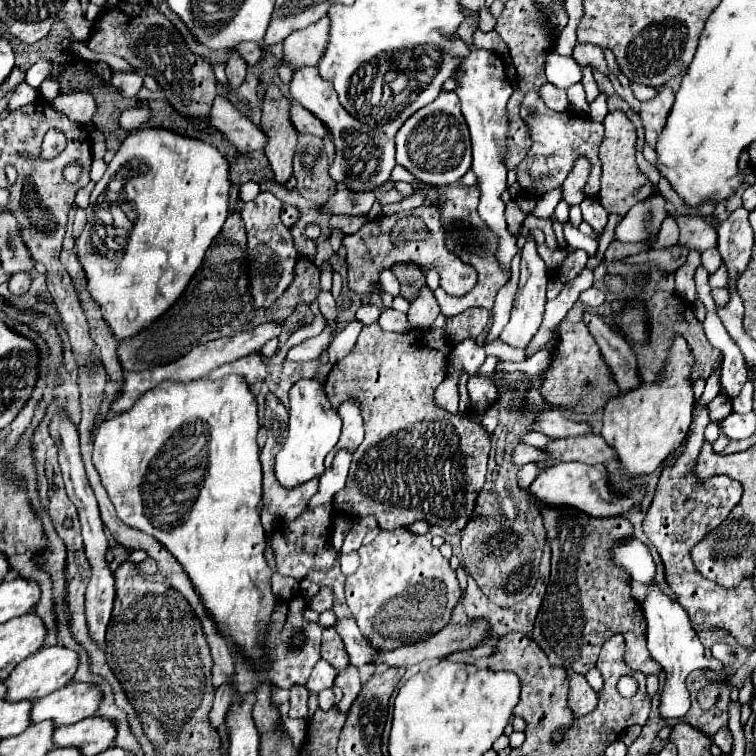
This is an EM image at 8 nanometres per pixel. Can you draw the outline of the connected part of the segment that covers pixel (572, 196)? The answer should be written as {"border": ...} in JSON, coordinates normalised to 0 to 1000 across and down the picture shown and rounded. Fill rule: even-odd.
{"border":[[[765,206],[759,214],[759,222],[754,225],[751,235],[743,243],[743,265],[749,265],[754,272],[767,270],[772,259],[772,243],[778,238],[778,230],[783,225],[783,217],[775,206]]]}

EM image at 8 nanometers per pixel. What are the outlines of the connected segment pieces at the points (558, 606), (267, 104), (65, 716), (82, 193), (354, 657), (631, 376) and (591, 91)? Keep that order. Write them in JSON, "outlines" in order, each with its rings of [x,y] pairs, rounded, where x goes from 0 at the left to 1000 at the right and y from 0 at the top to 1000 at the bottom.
{"outlines":[[[[720,667],[714,669],[714,680],[720,685],[722,712],[730,725],[730,759],[706,823],[706,849],[722,862],[730,881],[775,892],[788,884],[794,857],[804,841],[825,836],[831,852],[825,873],[831,881],[852,889],[854,894],[870,894],[876,884],[854,857],[854,823],[847,799],[833,788],[831,759],[820,759],[820,754],[810,749],[802,730],[810,717],[839,704],[833,688],[825,683],[783,685],[754,669]]],[[[357,111],[347,138],[344,167],[357,180],[349,201],[368,243],[378,243],[386,233],[386,209],[394,190],[394,175],[384,159],[384,140],[386,135],[370,122],[370,116]]],[[[93,902],[82,913],[74,913],[42,934],[42,955],[71,952],[74,960],[98,958],[116,947],[124,947],[132,937],[135,915],[132,907],[116,902]]],[[[120,239],[116,245],[107,249],[99,262],[99,270],[103,274],[114,275],[118,271],[118,262],[120,258],[122,251],[124,250],[126,241]]],[[[466,817],[447,820],[444,828],[447,828],[447,839],[452,841],[458,860],[463,865],[463,878],[476,884],[476,881],[497,876],[497,868],[503,865],[503,860],[489,854],[489,849],[476,839],[476,833]]],[[[772,410],[770,426],[783,439],[783,444],[794,460],[794,468],[796,468],[799,479],[804,481],[820,519],[836,516],[836,511],[844,511],[847,500],[841,495],[841,471],[836,468],[831,452],[823,444],[817,444],[802,429],[802,423],[796,418],[791,418],[780,410]]],[[[770,87],[770,98],[772,98],[770,111],[772,111],[772,119],[775,119],[778,135],[783,135],[783,132],[791,127],[791,111],[788,111],[788,106],[786,106],[786,101],[783,101],[783,93],[780,93],[778,87]]]]}

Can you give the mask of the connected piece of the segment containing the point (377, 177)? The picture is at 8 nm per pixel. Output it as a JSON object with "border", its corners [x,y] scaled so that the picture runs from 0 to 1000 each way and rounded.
{"border":[[[397,87],[386,93],[384,124],[394,138],[418,151],[439,172],[444,190],[444,209],[437,220],[437,230],[444,241],[474,254],[474,251],[495,251],[516,235],[516,225],[524,220],[521,188],[513,188],[513,183],[508,183],[508,177],[503,177],[500,172],[492,172],[489,167],[471,161],[471,156],[466,156],[450,140],[442,114],[434,106],[423,103],[418,87]]]}

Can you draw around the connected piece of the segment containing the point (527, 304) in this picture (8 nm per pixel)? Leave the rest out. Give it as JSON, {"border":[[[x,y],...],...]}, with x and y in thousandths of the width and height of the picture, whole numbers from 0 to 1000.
{"border":[[[701,312],[690,328],[690,341],[688,341],[688,373],[685,373],[685,384],[680,392],[680,405],[677,405],[677,421],[675,426],[667,431],[661,450],[669,455],[677,455],[683,460],[693,460],[706,442],[712,439],[714,429],[717,429],[717,418],[720,418],[720,402],[722,402],[722,376],[725,376],[725,360],[722,360],[722,349],[714,341],[712,331],[709,331],[709,317]]]}

